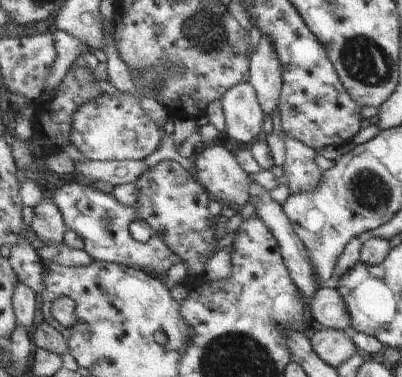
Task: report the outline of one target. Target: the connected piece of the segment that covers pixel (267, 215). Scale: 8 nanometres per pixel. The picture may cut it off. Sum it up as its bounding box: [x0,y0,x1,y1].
[250,182,322,300]

